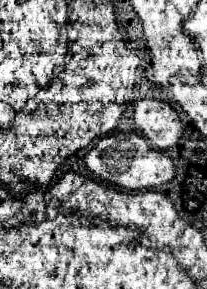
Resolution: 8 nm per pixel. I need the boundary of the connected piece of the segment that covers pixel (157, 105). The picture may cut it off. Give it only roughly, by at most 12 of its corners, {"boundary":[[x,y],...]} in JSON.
{"boundary":[[144,98],[136,128],[154,148],[172,148],[182,124],[170,104]]}

